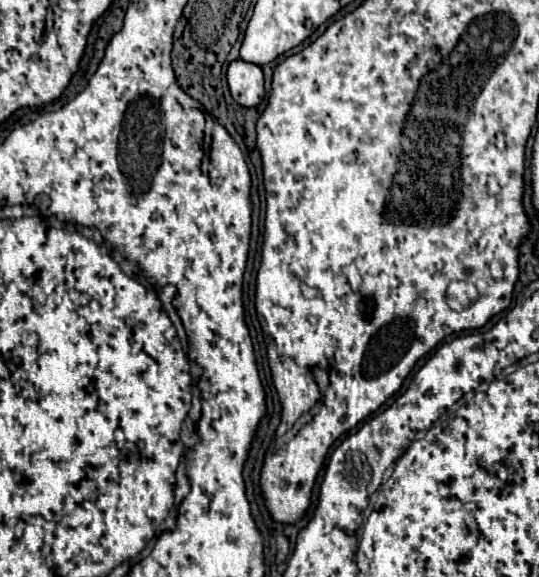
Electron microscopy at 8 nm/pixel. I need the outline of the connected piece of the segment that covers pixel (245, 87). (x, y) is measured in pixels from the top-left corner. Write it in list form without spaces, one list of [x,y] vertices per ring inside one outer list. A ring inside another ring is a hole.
[[[235,59],[227,69],[227,83],[233,99],[243,107],[255,107],[265,95],[263,71],[255,63]]]

